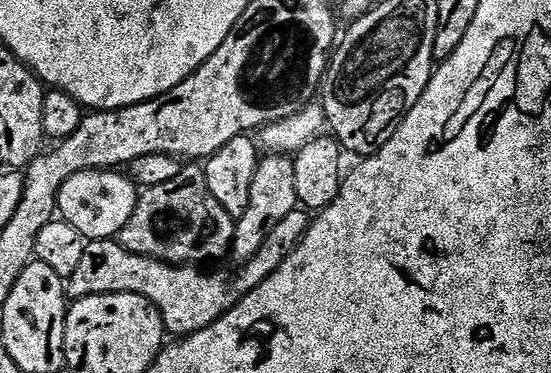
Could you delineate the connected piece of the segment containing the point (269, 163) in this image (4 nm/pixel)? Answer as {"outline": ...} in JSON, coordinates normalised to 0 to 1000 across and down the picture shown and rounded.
{"outline":[[[485,413],[472,426],[466,466],[459,466],[459,509],[452,515],[452,552],[445,560],[445,574],[432,579],[426,592],[426,646],[419,654],[417,684],[428,686],[428,700],[439,702],[459,692],[466,670],[474,670],[474,660],[485,646],[494,617],[534,558],[544,555],[534,442],[534,426],[521,413]]]}

